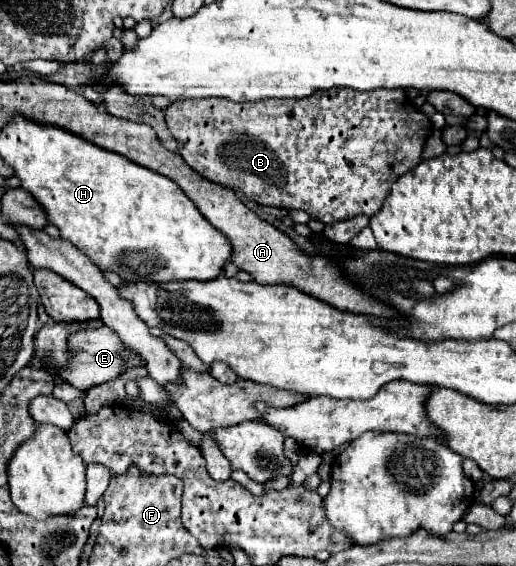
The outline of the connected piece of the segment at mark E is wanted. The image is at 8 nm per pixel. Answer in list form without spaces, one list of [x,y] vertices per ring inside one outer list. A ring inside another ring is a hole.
[[[101,325],[97,329],[89,327],[87,331],[73,335],[73,339],[69,339],[69,347],[75,351],[75,355],[69,361],[69,367],[65,371],[61,371],[61,377],[77,389],[91,389],[95,385],[117,379],[127,369],[145,365],[145,359],[139,357],[137,353],[133,353],[131,349],[125,349],[121,339],[117,339],[117,333],[105,325]]]

